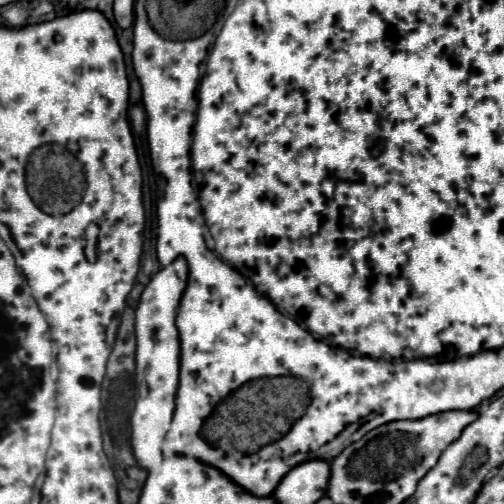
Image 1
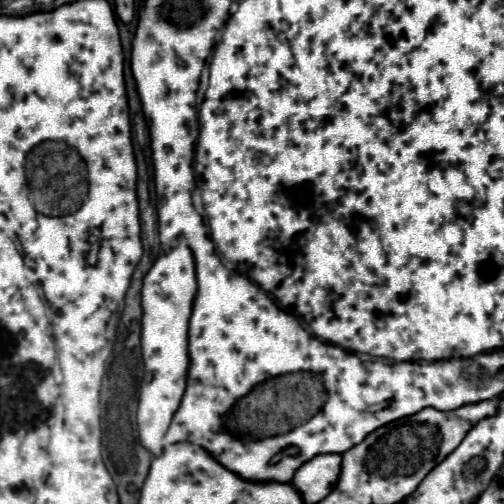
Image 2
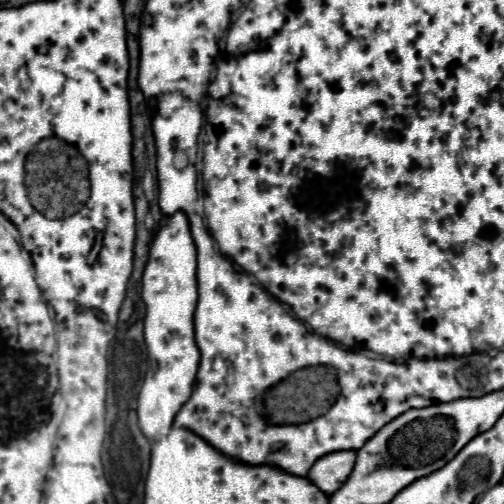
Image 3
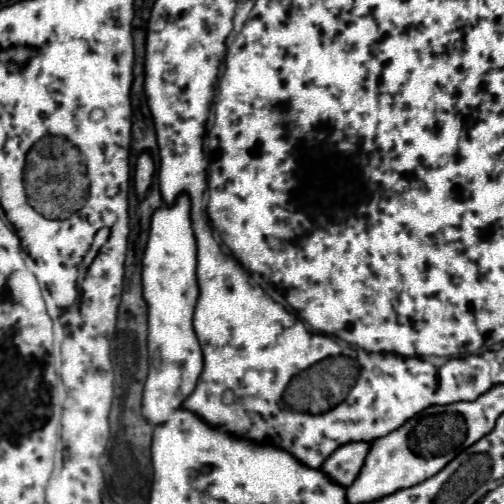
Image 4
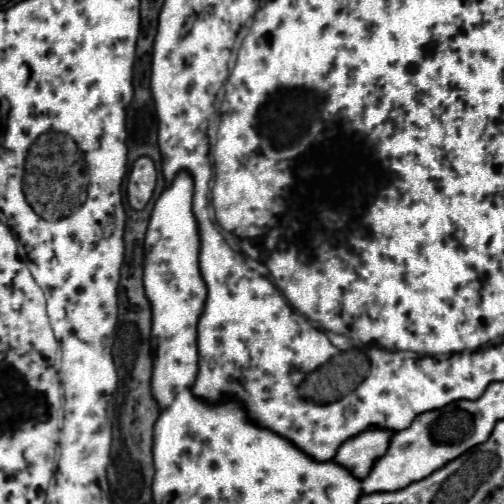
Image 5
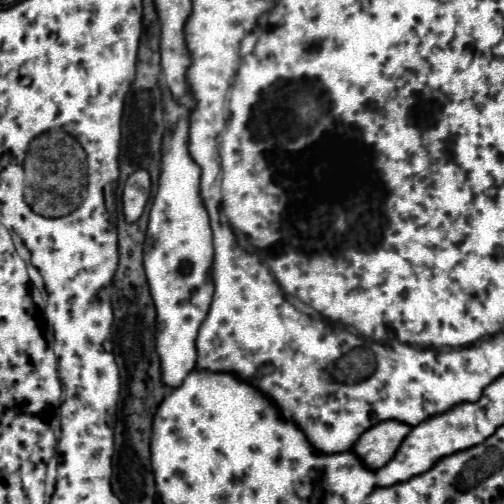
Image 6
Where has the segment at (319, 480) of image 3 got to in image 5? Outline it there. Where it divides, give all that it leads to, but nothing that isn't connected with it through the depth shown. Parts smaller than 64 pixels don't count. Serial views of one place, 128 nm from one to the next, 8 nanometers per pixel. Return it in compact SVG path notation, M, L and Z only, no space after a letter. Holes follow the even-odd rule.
M384 428L364 430L352 440L346 440L340 446L340 452L334 456L334 460L348 468L356 478L364 478L372 470L372 464L388 450L392 434L392 430Z

